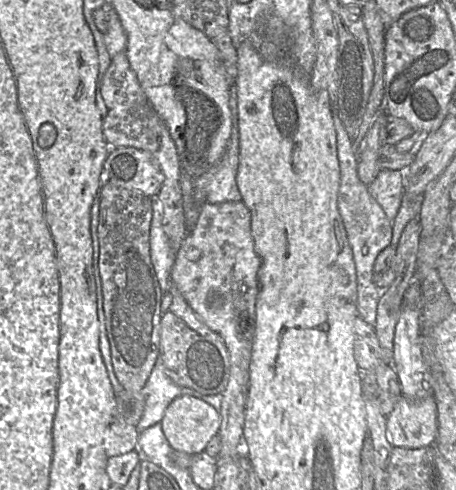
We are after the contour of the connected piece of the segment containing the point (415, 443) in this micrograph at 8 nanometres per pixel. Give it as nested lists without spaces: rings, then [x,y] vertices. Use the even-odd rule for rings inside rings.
[[[402,396],[386,416],[386,428],[393,447],[434,449],[438,436],[434,396],[415,401]]]

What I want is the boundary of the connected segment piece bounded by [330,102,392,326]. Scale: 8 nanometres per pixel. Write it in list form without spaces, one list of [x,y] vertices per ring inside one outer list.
[[[331,105],[332,119],[336,131],[337,154],[340,167],[340,187],[337,204],[342,215],[349,244],[352,249],[357,277],[357,307],[359,317],[373,326],[376,322],[377,306],[383,293],[379,292],[372,280],[373,266],[377,256],[387,248],[392,239],[392,224],[382,208],[369,194],[367,186],[357,175],[353,141],[344,129],[338,115]]]

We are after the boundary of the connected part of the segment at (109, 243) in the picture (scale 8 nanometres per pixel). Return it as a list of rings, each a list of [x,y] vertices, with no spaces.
[[[102,182],[99,197],[98,269],[112,367],[122,388],[142,399],[142,390],[160,354],[162,291],[151,262],[149,242],[153,208],[150,197],[113,182]]]

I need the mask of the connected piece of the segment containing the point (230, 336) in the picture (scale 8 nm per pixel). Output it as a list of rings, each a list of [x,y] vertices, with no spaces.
[[[243,201],[204,203],[194,229],[189,232],[177,250],[171,270],[170,282],[179,291],[198,317],[224,341],[230,362],[230,375],[226,389],[221,394],[223,408],[221,424],[217,436],[221,450],[216,460],[224,457],[237,457],[244,449],[242,442],[245,407],[249,384],[249,365],[255,333],[255,305],[258,293],[258,273],[260,258],[255,252],[251,230],[251,214]]]

